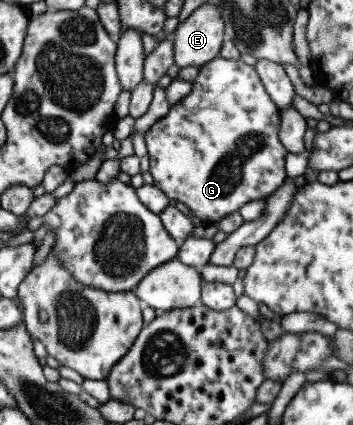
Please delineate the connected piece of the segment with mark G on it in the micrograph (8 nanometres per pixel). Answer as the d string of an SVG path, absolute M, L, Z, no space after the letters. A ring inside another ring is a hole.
M217 55L214 59L199 67L196 77L192 81L189 95L181 97L181 101L169 106L164 118L153 123L148 132L145 133L144 143L148 154L149 175L152 176L153 185L157 186L168 197L170 202L182 202L191 214L200 219L203 224L216 223L223 219L225 215L238 211L244 203L267 198L268 194L272 194L277 187L286 181L287 174L284 169L284 161L288 151L279 142L279 129L280 115L278 109L269 94L263 89L263 84L260 82L258 74L254 71L254 67L245 65L240 60L227 60Z

